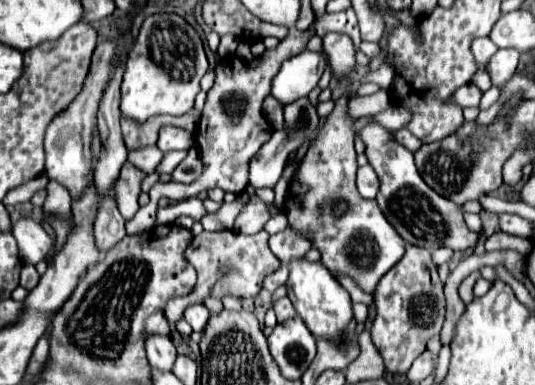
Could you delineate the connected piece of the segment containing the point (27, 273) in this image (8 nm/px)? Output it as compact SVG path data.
M24 264L20 271L19 285L28 291L33 290L39 283L40 275L37 275L35 266Z

